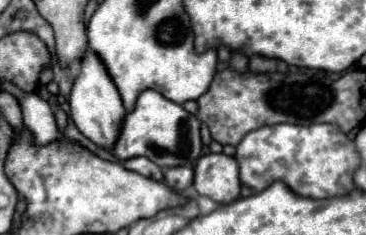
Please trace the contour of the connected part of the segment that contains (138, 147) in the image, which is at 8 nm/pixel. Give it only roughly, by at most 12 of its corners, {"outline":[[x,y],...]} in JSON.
{"outline":[[145,89],[113,157],[193,167],[199,119]]}

